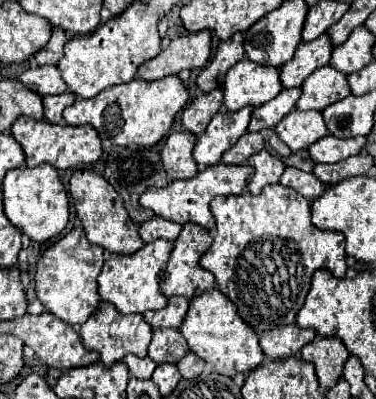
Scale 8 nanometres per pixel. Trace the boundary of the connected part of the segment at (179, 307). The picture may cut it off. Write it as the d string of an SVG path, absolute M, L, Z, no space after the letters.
M171 297L165 309L147 311L143 317L155 329L157 327L159 329L165 329L165 327L177 329L183 323L183 317L185 317L187 309L189 309L189 299L185 299L185 297Z

